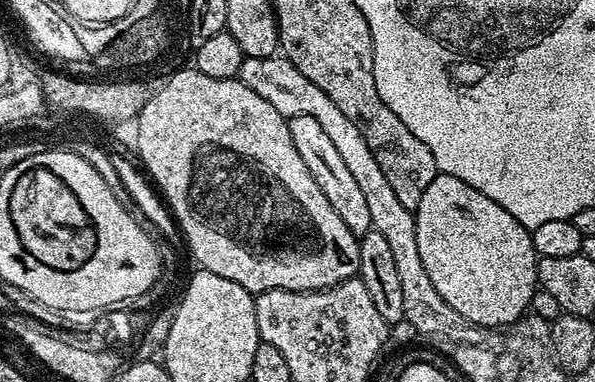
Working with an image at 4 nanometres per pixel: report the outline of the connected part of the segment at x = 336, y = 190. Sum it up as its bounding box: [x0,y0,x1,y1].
[288,116,373,236]

